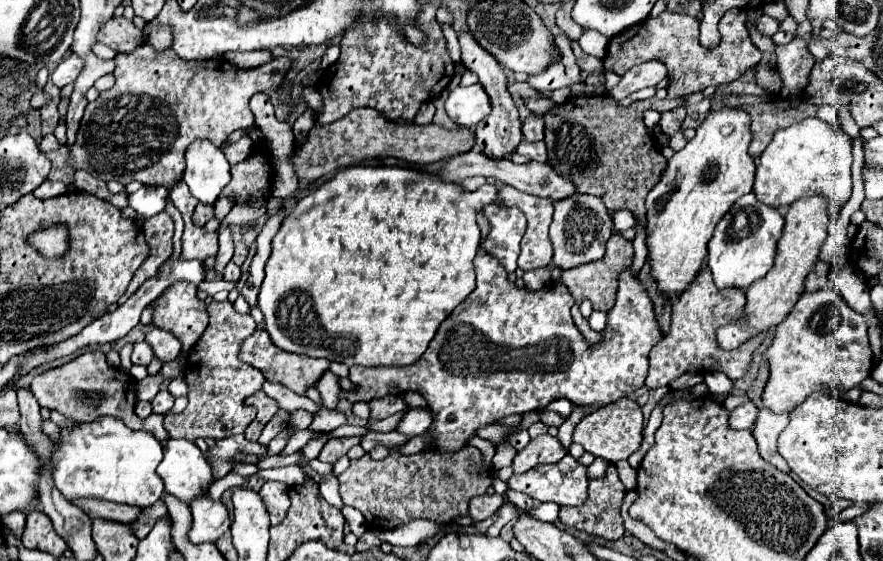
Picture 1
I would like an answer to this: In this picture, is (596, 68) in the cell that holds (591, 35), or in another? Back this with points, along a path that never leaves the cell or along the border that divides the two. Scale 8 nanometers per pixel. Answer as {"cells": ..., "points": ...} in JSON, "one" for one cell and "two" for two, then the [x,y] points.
{"cells":"two","points":[[578,41],[579,45],[582,47],[582,50],[586,52],[586,54],[589,54],[590,56],[595,56],[596,58],[603,59]]}

